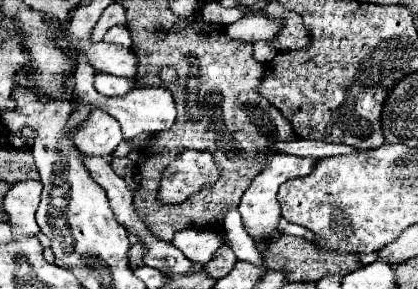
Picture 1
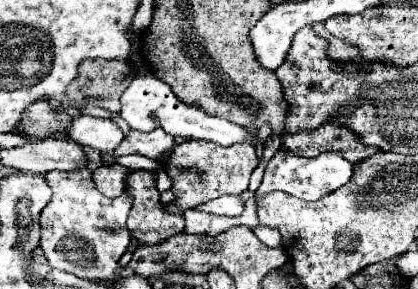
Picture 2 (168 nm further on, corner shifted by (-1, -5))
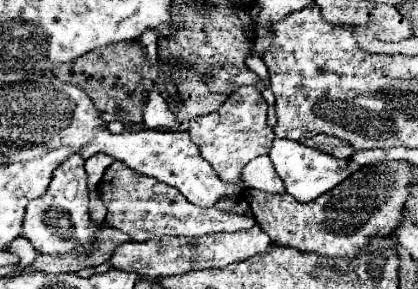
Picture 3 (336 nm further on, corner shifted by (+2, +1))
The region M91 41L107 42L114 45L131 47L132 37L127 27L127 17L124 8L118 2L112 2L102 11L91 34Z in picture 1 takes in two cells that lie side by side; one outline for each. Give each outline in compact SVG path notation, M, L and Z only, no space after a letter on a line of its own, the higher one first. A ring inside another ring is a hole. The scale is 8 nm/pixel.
M112 2L112 4L107 5L106 9L102 11L100 19L98 19L98 22L96 22L96 25L90 34L91 41L103 41L104 34L114 26L127 27L125 10L118 2Z
M114 26L104 34L103 41L114 45L124 46L124 48L129 48L132 44L132 37L128 27Z

